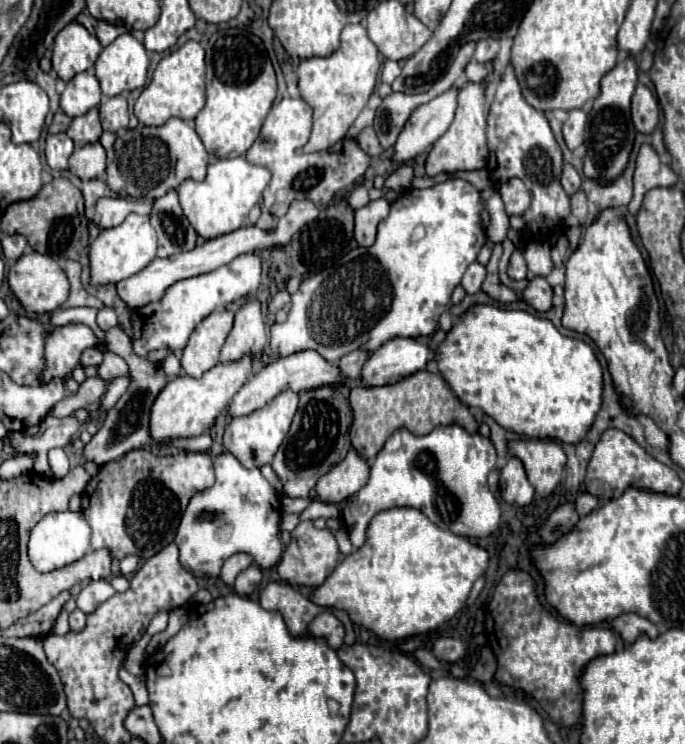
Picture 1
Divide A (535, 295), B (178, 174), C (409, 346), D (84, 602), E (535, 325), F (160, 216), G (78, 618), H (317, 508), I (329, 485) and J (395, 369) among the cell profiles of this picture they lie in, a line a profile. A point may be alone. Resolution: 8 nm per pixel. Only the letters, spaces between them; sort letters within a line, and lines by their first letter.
A
B
C J
D
E
F
G
H
I

